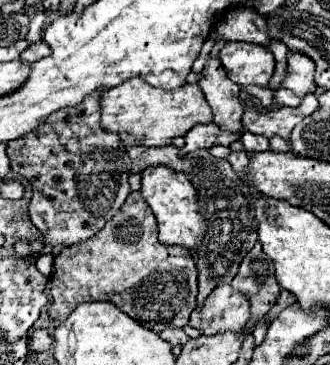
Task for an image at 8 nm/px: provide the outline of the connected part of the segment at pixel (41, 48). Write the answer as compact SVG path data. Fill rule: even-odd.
M38 41L38 43L34 43L34 45L28 45L26 47L26 51L20 55L24 61L30 61L30 63L34 63L34 61L38 61L38 59L42 59L42 57L48 57L52 53L52 49L44 43L44 41Z

